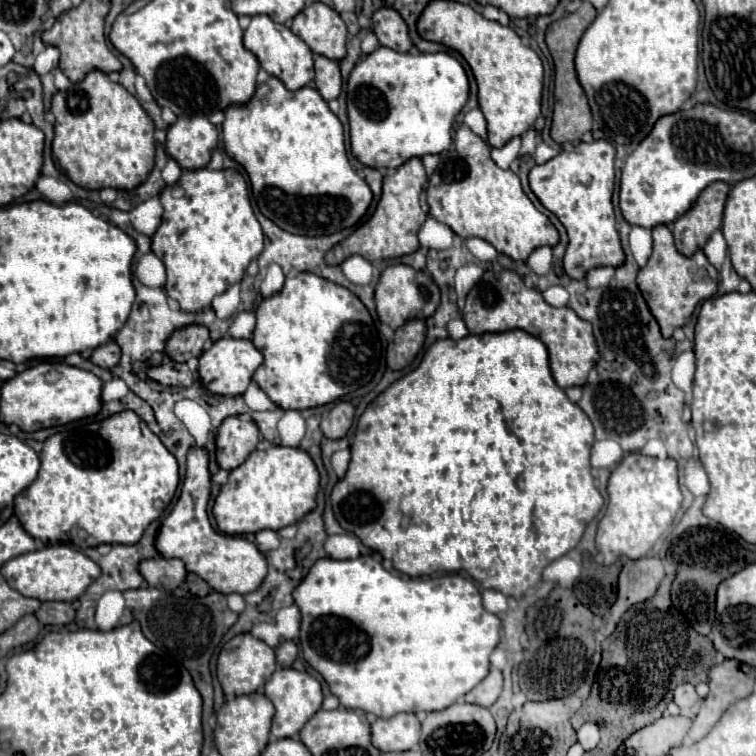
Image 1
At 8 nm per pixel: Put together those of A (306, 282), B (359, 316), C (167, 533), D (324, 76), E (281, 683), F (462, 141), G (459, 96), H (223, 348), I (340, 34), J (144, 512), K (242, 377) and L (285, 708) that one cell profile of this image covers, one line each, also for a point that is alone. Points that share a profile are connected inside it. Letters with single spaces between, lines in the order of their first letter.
A B
C
D
E L
F
G
H K
I
J

